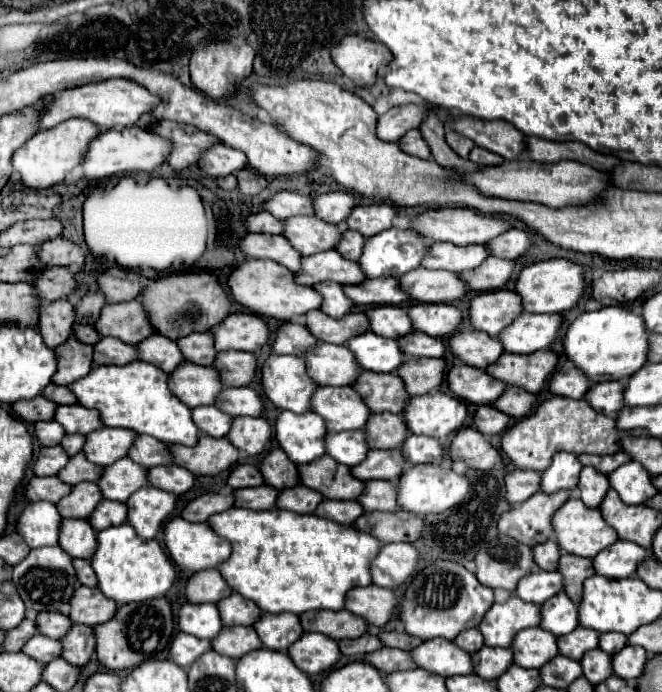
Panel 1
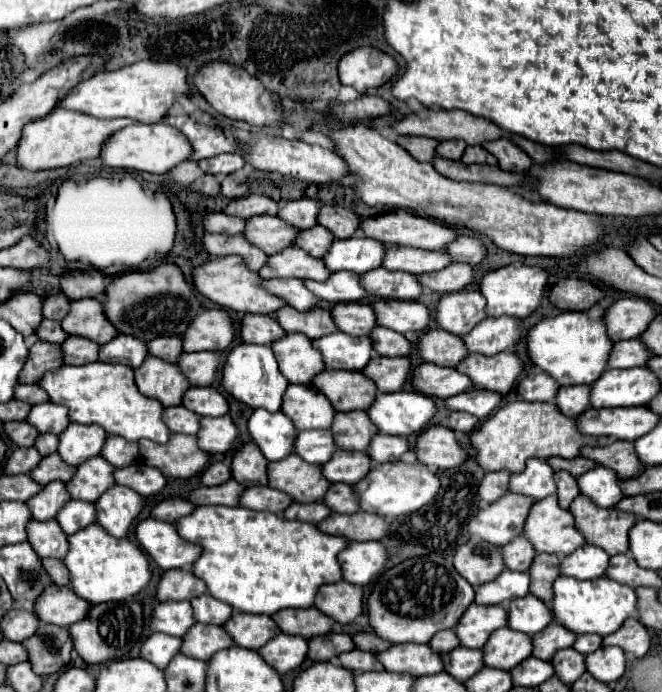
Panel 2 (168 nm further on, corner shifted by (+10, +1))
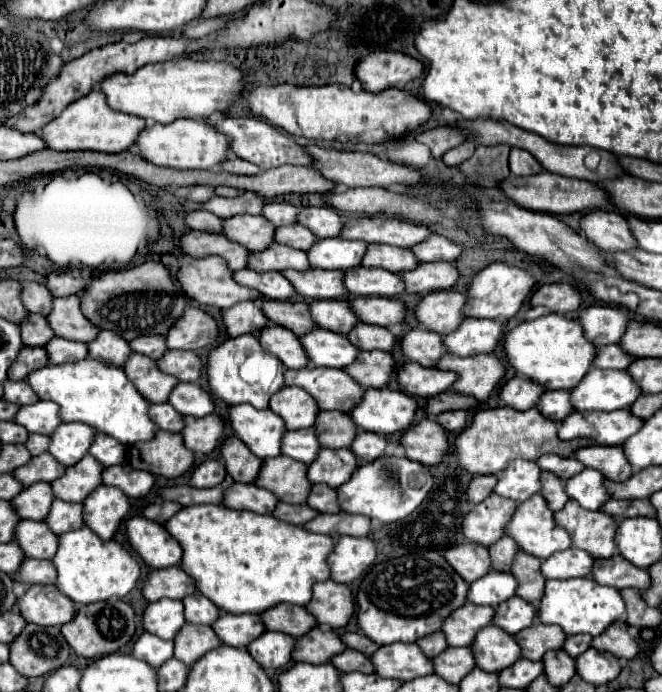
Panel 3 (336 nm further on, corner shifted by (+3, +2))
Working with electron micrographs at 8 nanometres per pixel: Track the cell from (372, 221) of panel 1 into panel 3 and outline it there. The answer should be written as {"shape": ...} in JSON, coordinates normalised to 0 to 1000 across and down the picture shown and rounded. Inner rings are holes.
{"shape":[[[494,296],[455,302],[452,311],[449,311],[449,322],[464,328],[482,345],[506,342],[506,340],[512,340],[512,331],[518,328],[512,308],[506,302],[497,302]]]}

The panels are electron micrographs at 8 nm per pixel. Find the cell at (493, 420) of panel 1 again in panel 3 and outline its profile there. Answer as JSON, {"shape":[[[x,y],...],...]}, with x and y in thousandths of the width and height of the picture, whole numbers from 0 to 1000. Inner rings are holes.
{"shape":[[[690,591],[690,594],[672,594],[660,603],[660,611],[672,620],[672,623],[696,623],[705,614],[705,597]]]}

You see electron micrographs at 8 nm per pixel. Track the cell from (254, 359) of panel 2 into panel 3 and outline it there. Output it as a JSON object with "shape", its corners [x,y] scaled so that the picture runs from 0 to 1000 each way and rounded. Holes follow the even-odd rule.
{"shape":[[[379,481],[349,487],[349,490],[337,493],[334,499],[322,501],[313,510],[313,527],[310,530],[313,530],[316,565],[325,574],[337,577],[343,585],[376,582],[385,591],[403,591],[406,574],[431,556],[427,553],[427,527],[418,522],[418,516],[403,510],[394,501],[391,490]]]}

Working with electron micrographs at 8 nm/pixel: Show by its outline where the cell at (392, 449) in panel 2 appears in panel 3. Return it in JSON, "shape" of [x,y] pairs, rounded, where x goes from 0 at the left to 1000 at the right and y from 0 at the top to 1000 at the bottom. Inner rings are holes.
{"shape":[[[542,623],[539,632],[536,632],[533,640],[530,640],[530,652],[533,652],[533,658],[536,658],[542,666],[557,669],[557,666],[563,666],[563,663],[569,663],[569,660],[579,658],[582,643],[585,643],[585,637],[582,637],[579,629]]]}

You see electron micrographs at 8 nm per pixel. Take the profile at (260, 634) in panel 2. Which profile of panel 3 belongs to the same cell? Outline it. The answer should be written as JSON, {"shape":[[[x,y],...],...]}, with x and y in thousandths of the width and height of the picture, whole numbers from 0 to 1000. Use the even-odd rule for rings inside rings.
{"shape":[[[334,886],[328,897],[319,903],[319,909],[325,909],[325,918],[337,932],[367,938],[400,912],[397,900],[391,900],[391,889],[352,889],[352,886]]]}

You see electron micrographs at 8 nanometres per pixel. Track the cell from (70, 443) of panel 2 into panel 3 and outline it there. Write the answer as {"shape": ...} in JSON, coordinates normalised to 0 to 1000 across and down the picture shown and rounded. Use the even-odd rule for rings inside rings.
{"shape":[[[92,611],[74,640],[74,655],[98,675],[113,672],[134,649],[140,637],[140,620],[134,614],[119,611]]]}

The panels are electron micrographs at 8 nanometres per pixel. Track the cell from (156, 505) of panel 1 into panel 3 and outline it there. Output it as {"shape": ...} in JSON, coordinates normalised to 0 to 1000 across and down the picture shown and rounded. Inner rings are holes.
{"shape":[[[150,701],[150,707],[137,710],[125,724],[128,759],[159,782],[174,773],[183,750],[192,741],[195,741],[192,718],[186,718],[180,707],[168,707],[162,701]]]}

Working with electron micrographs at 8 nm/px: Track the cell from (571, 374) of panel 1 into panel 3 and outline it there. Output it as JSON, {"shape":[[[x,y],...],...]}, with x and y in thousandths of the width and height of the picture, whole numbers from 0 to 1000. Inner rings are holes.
{"shape":[[[775,545],[757,559],[754,579],[772,591],[796,594],[808,588],[817,568],[820,562],[814,562],[814,556],[802,556],[802,551],[796,551],[793,545]]]}

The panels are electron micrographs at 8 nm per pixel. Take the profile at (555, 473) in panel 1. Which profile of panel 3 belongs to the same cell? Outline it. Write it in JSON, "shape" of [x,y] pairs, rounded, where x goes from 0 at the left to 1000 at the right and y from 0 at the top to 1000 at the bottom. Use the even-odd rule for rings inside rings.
{"shape":[[[790,663],[769,666],[766,675],[754,684],[745,712],[763,721],[775,721],[778,727],[790,727],[796,718],[814,712],[817,707],[814,689],[817,678],[805,666]]]}

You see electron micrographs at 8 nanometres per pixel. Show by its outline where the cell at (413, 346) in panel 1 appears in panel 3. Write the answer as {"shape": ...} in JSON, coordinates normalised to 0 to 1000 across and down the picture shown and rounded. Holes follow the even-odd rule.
{"shape":[[[539,467],[524,484],[521,484],[539,504],[548,507],[591,507],[597,499],[597,487],[582,473],[566,473],[554,467]]]}

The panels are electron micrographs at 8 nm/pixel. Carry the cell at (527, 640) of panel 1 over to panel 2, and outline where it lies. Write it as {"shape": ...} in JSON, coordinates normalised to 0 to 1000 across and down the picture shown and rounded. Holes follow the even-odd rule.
{"shape":[[[755,908],[743,913],[740,925],[728,936],[731,960],[740,965],[773,968],[798,948],[804,948],[804,922],[798,916],[779,913],[773,908]]]}

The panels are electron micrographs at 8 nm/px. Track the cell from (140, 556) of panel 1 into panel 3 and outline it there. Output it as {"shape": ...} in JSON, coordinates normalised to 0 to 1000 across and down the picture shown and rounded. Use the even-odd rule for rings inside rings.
{"shape":[[[131,762],[89,773],[89,790],[77,811],[86,822],[83,848],[110,871],[122,874],[131,874],[137,868],[162,868],[171,860],[189,863],[210,837],[207,808],[171,779],[150,782],[150,776],[144,776],[144,770],[137,770],[137,764]]]}

